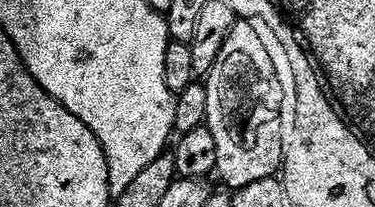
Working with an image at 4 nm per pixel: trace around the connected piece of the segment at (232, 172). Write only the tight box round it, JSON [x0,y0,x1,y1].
[204,19,283,190]

